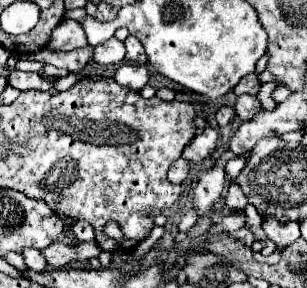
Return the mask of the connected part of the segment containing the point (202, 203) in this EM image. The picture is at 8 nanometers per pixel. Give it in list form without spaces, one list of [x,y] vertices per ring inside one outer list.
[[[214,166],[200,176],[194,188],[194,208],[198,210],[200,216],[206,216],[212,210],[214,202],[220,198],[224,190],[226,181],[225,169],[220,166]]]

